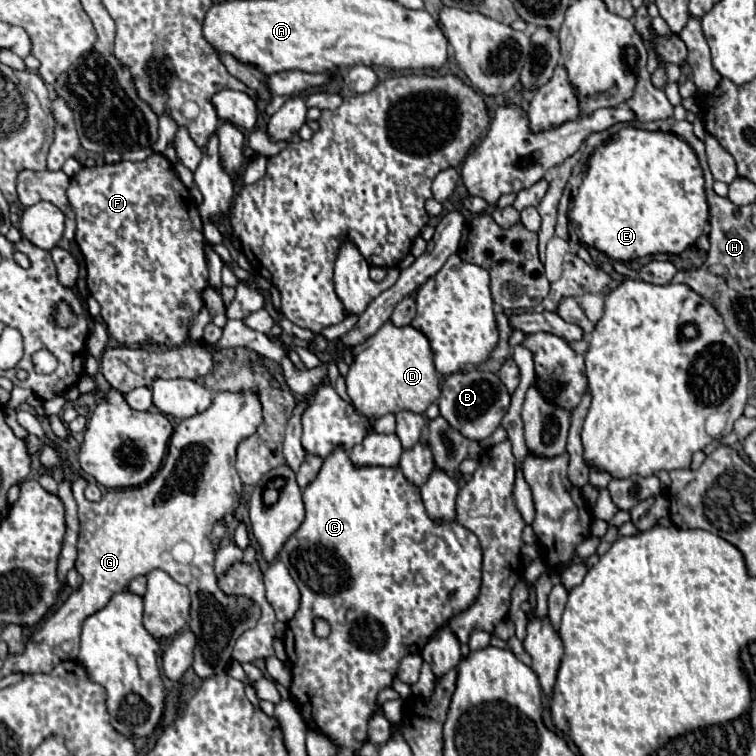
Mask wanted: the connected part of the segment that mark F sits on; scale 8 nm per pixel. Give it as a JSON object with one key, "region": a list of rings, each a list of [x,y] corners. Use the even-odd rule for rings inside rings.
{"region":[[[153,153],[143,163],[131,163],[131,161],[119,161],[115,165],[95,165],[95,167],[81,167],[75,177],[71,177],[71,185],[67,189],[67,197],[71,203],[71,209],[77,215],[77,233],[75,241],[79,243],[85,263],[87,263],[87,287],[91,295],[101,305],[101,317],[107,325],[109,335],[119,341],[121,345],[139,345],[139,343],[159,343],[167,347],[179,347],[183,343],[189,343],[189,329],[193,325],[193,319],[203,307],[203,291],[209,287],[207,283],[207,259],[205,259],[205,237],[203,237],[203,223],[197,211],[197,205],[189,197],[189,189],[181,183],[177,173],[173,171],[173,165],[159,153]],[[185,301],[187,309],[179,309],[177,303]]]}

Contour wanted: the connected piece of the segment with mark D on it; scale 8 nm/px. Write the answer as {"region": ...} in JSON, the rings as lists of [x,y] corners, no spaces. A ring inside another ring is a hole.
{"region":[[[391,321],[365,343],[353,347],[353,365],[349,367],[345,383],[355,409],[373,419],[399,411],[423,415],[441,395],[439,375],[433,365],[433,351],[427,337],[411,325],[395,327]]]}

